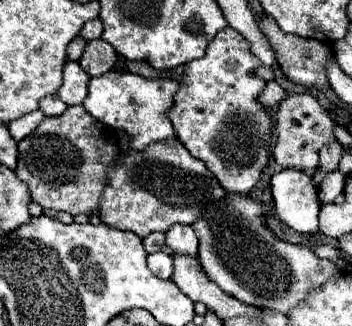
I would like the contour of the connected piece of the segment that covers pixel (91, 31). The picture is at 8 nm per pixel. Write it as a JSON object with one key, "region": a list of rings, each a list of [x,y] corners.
{"region":[[[94,19],[94,21],[88,21],[88,23],[82,27],[80,37],[84,37],[86,41],[90,41],[90,39],[100,39],[102,31],[104,31],[104,27],[102,27],[100,19]]]}

